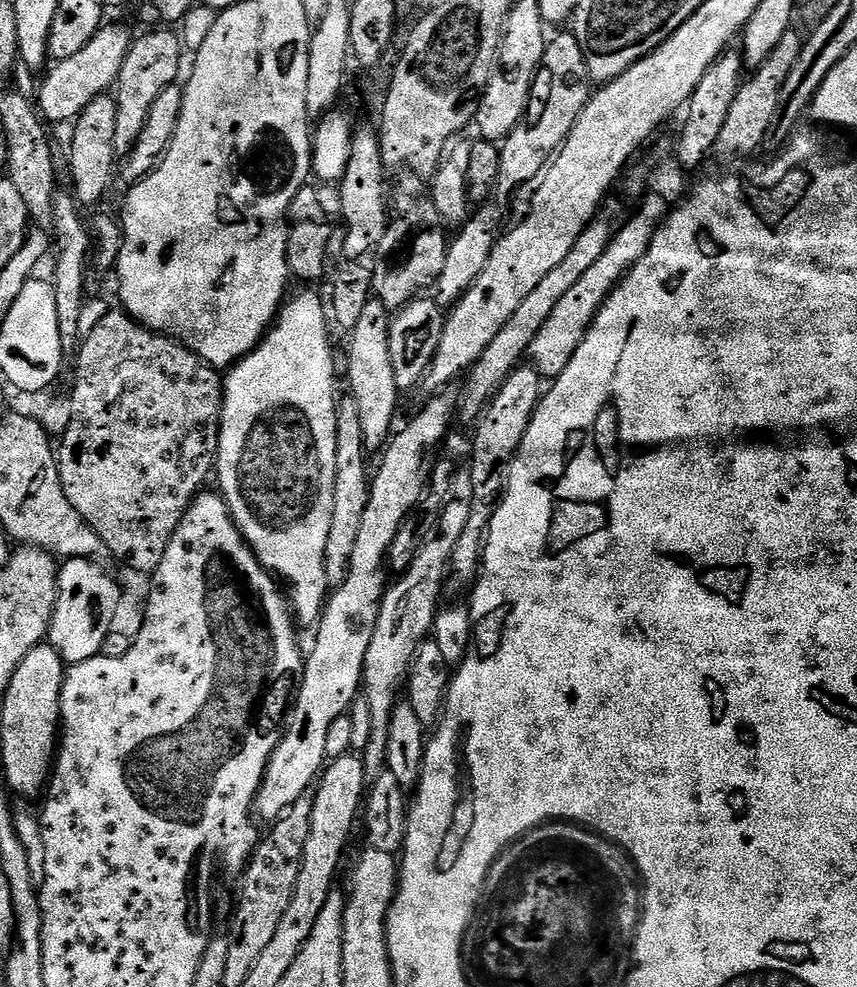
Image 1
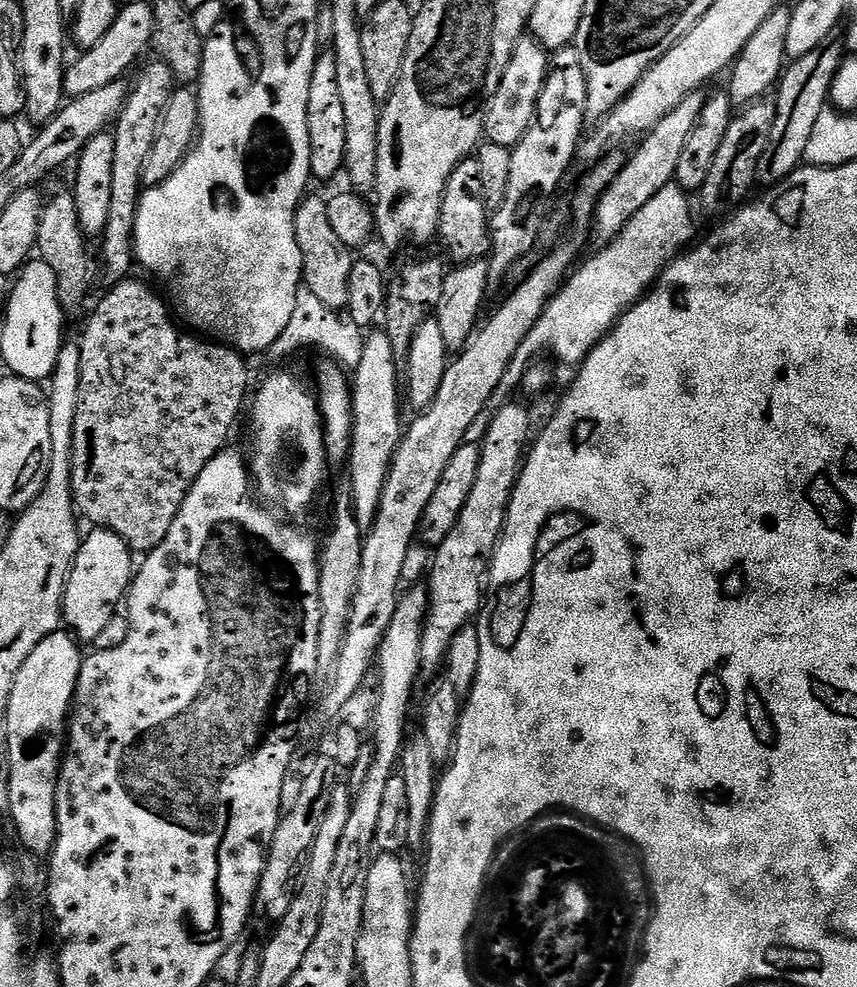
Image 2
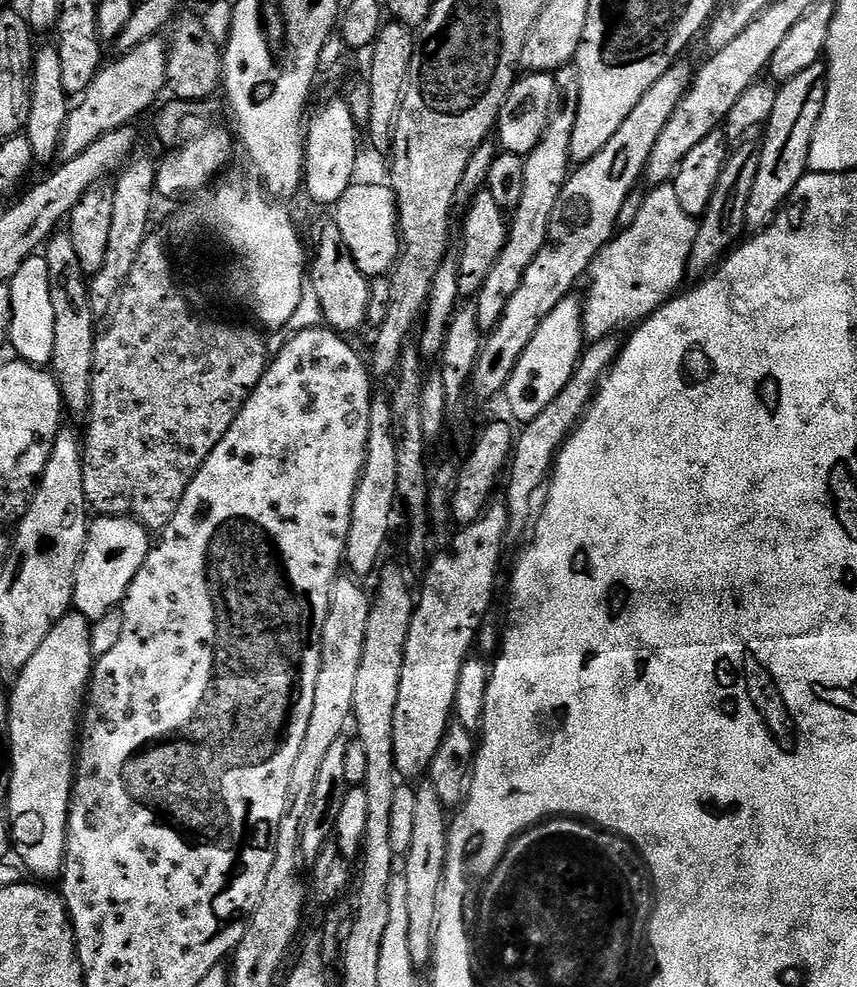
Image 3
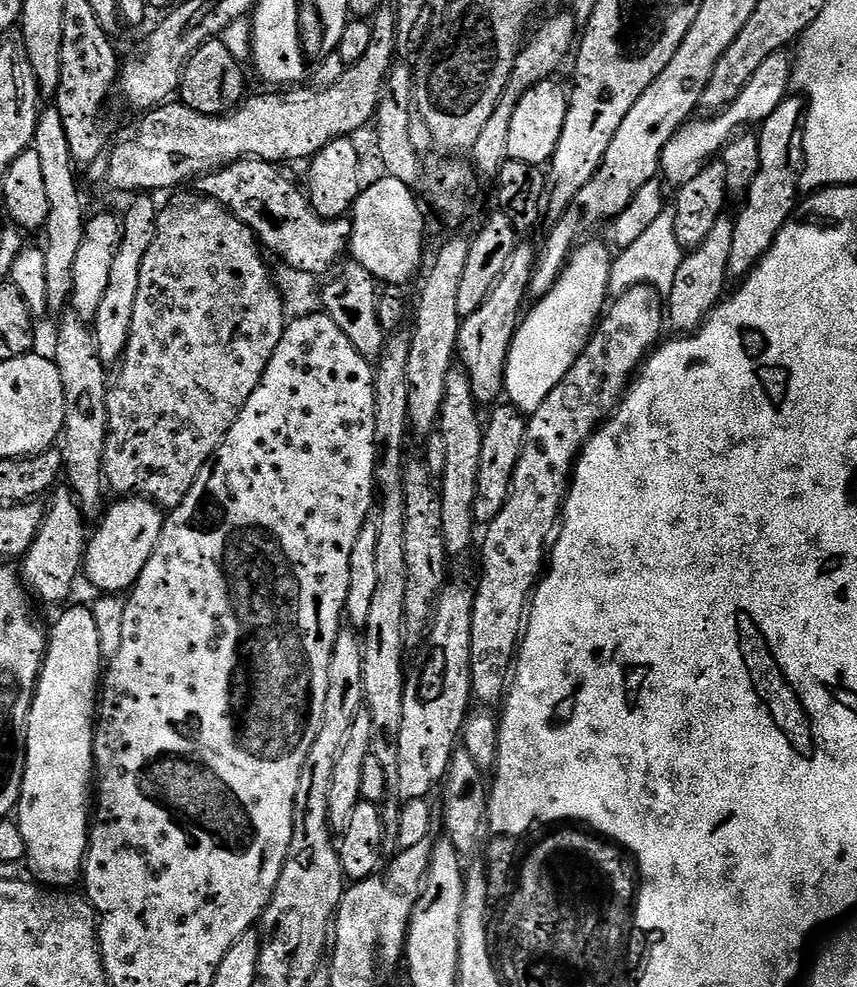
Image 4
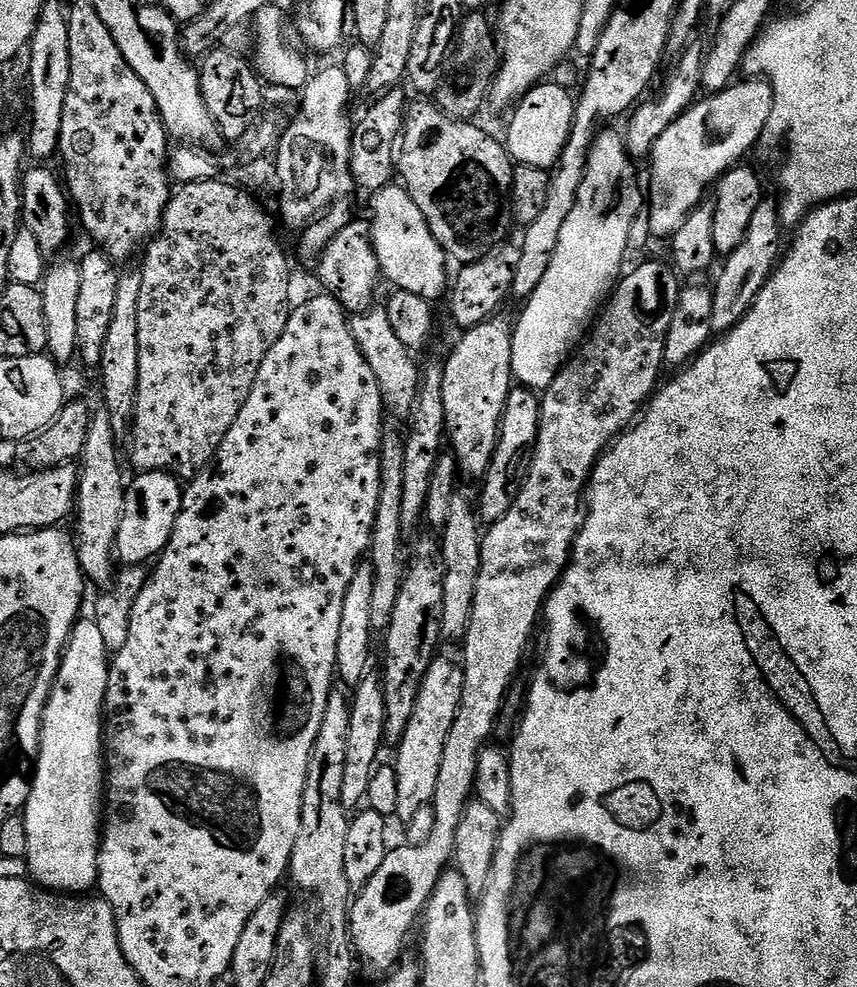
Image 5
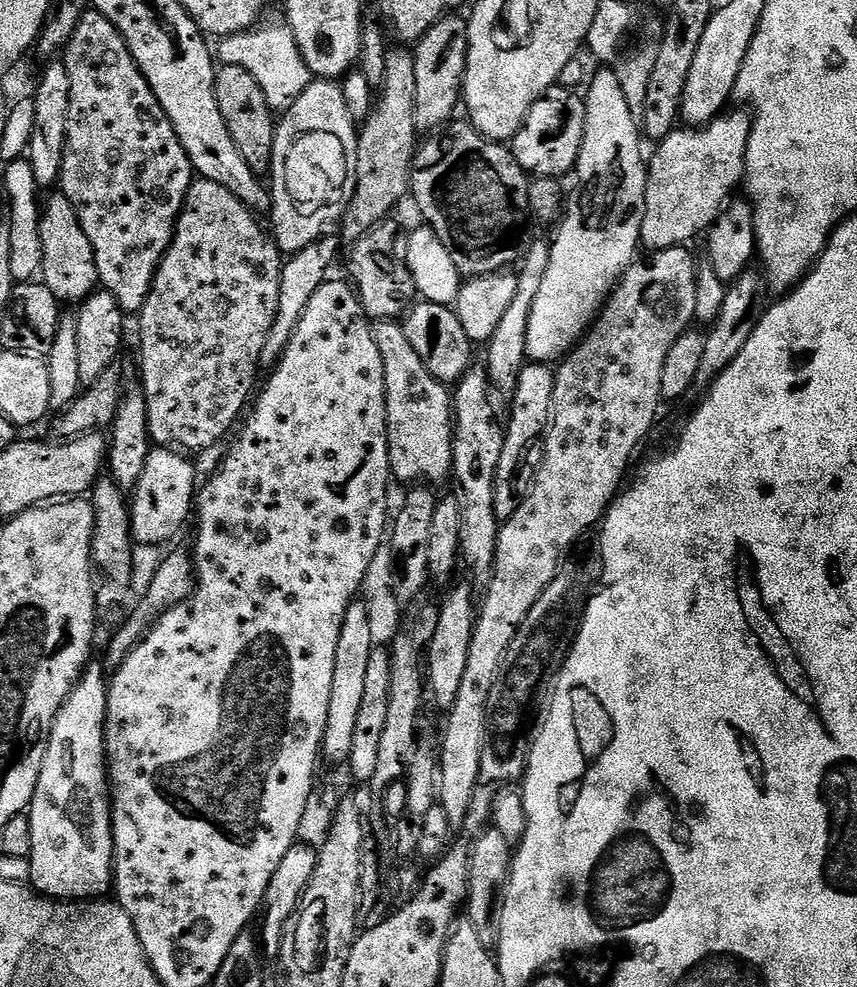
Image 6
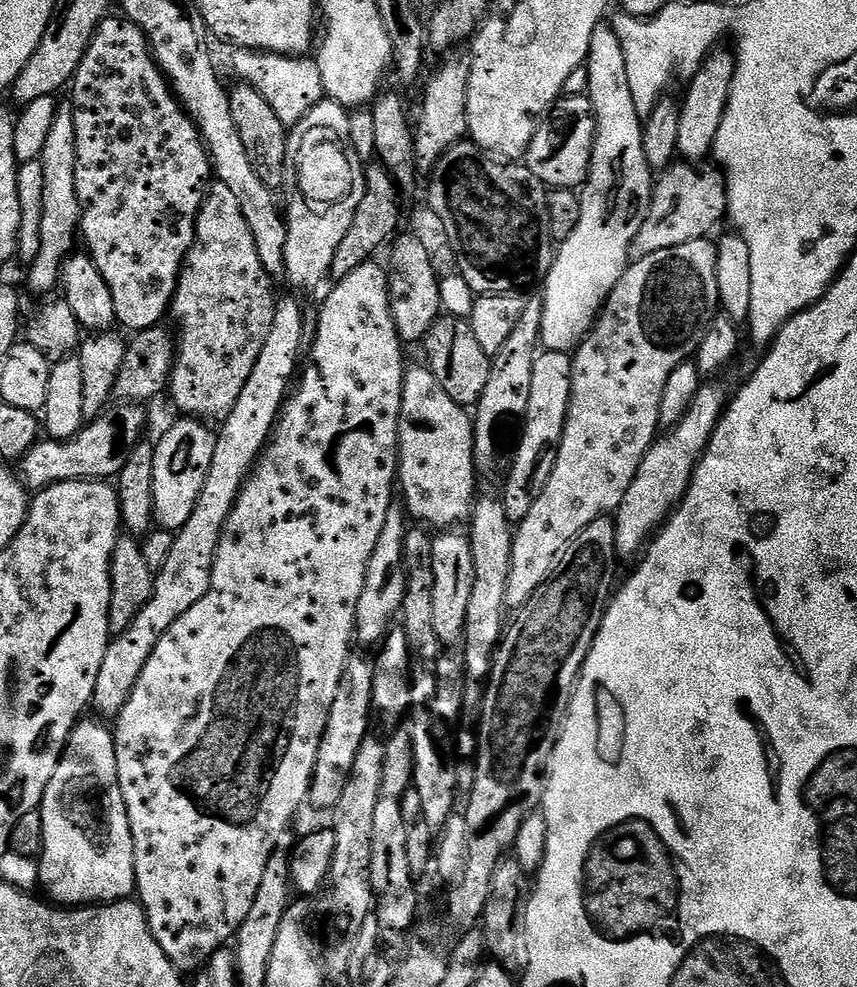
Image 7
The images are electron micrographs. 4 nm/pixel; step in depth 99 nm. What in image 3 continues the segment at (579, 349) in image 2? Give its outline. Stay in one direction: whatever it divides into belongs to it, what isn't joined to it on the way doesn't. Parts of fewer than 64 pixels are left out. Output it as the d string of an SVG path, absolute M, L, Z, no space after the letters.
M672 184L655 185L648 196L641 201L640 210L632 224L625 227L595 256L588 271L588 290L582 307L584 309L583 330L587 341L602 340L613 335L616 329L639 323L656 312L681 288L680 284L688 276L688 260L697 238L699 223L695 217L686 214Z

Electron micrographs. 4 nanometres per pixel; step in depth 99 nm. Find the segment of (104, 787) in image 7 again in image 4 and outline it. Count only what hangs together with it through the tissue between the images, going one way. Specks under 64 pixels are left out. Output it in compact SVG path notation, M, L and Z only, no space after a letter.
M76 604L73 608L65 607L60 617L56 620L56 625L48 632L48 648L44 652L44 665L40 671L40 677L36 683L36 693L30 706L28 715L28 727L24 733L24 777L22 778L22 790L20 800L14 809L14 819L22 830L22 838L26 838L26 868L33 872L35 879L41 885L53 890L68 890L73 887L72 883L81 879L84 871L84 855L88 853L88 833L90 831L90 805L94 800L94 750L92 749L92 733L94 731L94 721L98 715L98 693L102 687L102 665L106 657L102 654L102 646L98 642L98 626L94 622L94 614L91 607Z

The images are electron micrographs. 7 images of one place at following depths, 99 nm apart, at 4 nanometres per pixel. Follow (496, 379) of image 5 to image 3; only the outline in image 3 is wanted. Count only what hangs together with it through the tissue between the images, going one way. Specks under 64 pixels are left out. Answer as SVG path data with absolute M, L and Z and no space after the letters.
M575 63L565 64L556 69L556 87L558 95L546 130L534 146L534 150L524 157L525 180L522 182L522 202L518 202L515 212L511 213L508 226L508 241L502 246L502 254L498 254L498 262L494 262L494 270L486 277L486 282L474 297L476 305L476 321L481 333L493 332L497 322L502 318L502 310L506 310L506 302L510 302L514 290L522 282L522 274L530 267L530 262L538 258L538 250L548 237L550 214L554 214L554 202L558 202L558 194L562 194L562 186L570 175L570 134L574 132L574 118L578 114L578 98L580 83Z

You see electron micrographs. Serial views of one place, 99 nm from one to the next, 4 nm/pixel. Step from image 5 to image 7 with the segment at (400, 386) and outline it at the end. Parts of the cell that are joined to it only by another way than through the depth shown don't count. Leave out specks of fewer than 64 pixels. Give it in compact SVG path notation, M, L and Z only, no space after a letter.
M427 366L421 368L409 367L404 374L404 385L402 386L402 402L400 403L400 435L398 437L398 488L404 491L403 507L406 509L407 515L413 521L419 522L421 525L427 526L432 530L452 530L457 527L459 520L467 521L472 514L472 506L478 495L478 487L476 488L476 480L478 481L478 473L476 471L476 463L474 462L474 420L470 415L469 409L465 405L454 402L454 398L450 398L450 394L446 394L446 390L442 390L442 386L438 386L438 378L434 378L432 369Z

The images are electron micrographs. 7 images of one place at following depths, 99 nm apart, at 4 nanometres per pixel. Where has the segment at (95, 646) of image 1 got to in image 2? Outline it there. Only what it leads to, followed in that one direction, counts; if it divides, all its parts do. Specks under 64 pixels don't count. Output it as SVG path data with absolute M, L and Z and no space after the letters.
M93 527L92 533L85 535L72 563L72 573L64 588L62 620L67 631L77 641L94 642L102 629L118 614L119 606L128 595L134 575L134 553L120 536L107 528Z

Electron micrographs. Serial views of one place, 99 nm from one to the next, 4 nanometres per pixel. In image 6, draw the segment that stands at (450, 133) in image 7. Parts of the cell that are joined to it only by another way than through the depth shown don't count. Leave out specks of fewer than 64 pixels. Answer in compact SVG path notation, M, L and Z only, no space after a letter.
M449 14L425 34L415 45L414 75L417 80L414 98L414 122L417 133L443 129L453 123L456 107L462 104L464 71L468 69L468 22Z

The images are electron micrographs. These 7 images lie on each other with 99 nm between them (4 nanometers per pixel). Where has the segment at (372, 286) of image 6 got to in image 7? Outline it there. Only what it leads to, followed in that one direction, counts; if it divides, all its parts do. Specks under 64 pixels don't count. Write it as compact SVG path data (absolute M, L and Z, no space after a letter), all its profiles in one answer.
M397 235L391 248L392 269L389 267L386 273L388 275L388 302L396 333L405 345L419 345L430 330L430 326L434 326L434 322L442 315L441 277L436 276L436 268L432 265L433 257L422 248L421 242L418 242L418 238L414 235Z

